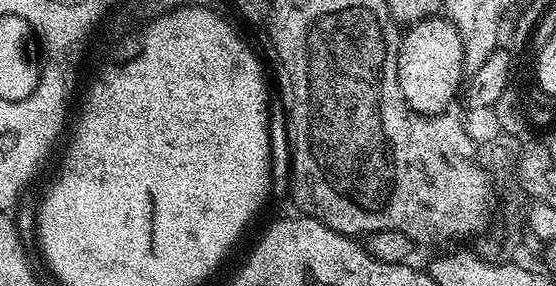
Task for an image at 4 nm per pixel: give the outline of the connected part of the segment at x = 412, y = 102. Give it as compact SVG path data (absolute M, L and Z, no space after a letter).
M431 17L413 24L407 31L410 32L401 36L398 48L400 93L406 99L406 106L418 115L443 114L464 83L462 47L457 29L447 19Z

